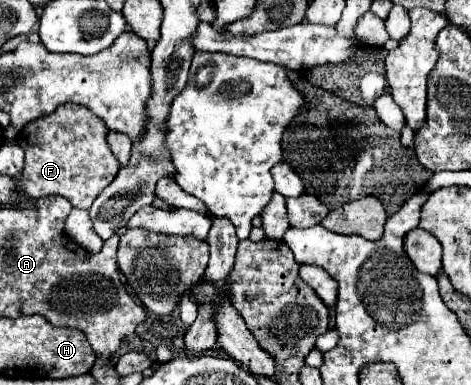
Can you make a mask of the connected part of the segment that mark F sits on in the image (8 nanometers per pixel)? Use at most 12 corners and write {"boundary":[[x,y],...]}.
{"boundary":[[79,104],[29,122],[21,190],[73,208],[119,172],[103,120]]}

